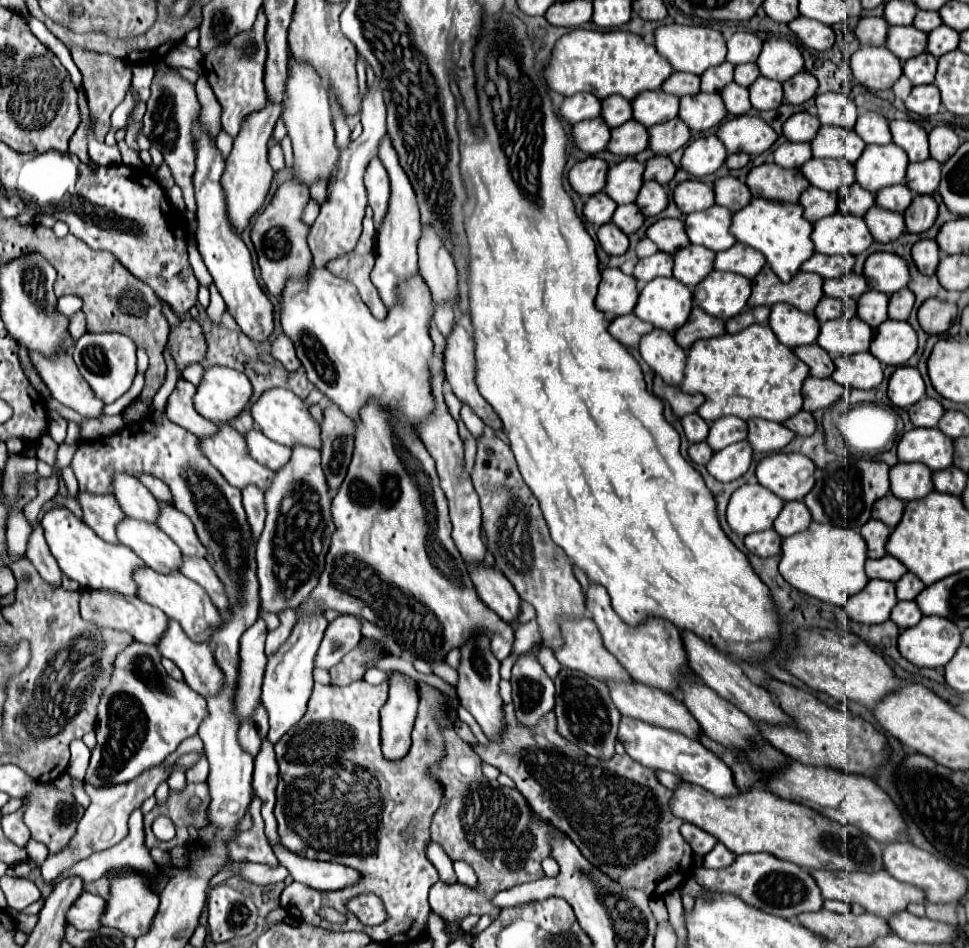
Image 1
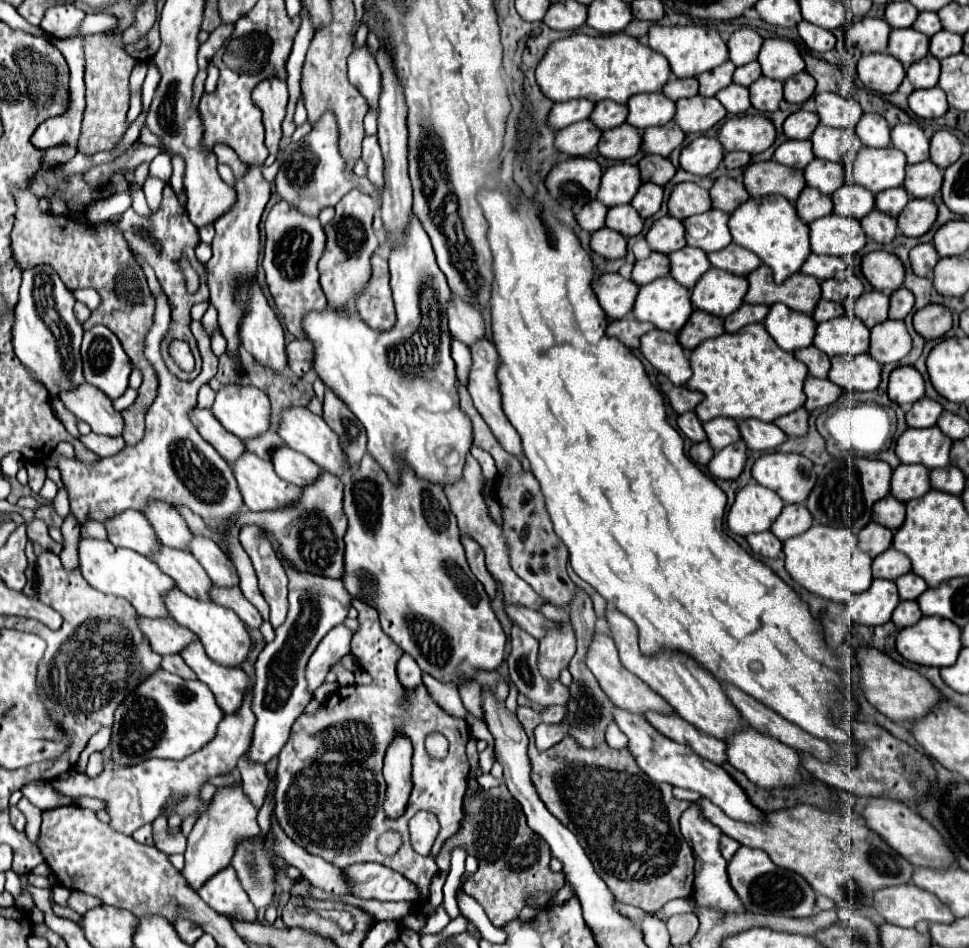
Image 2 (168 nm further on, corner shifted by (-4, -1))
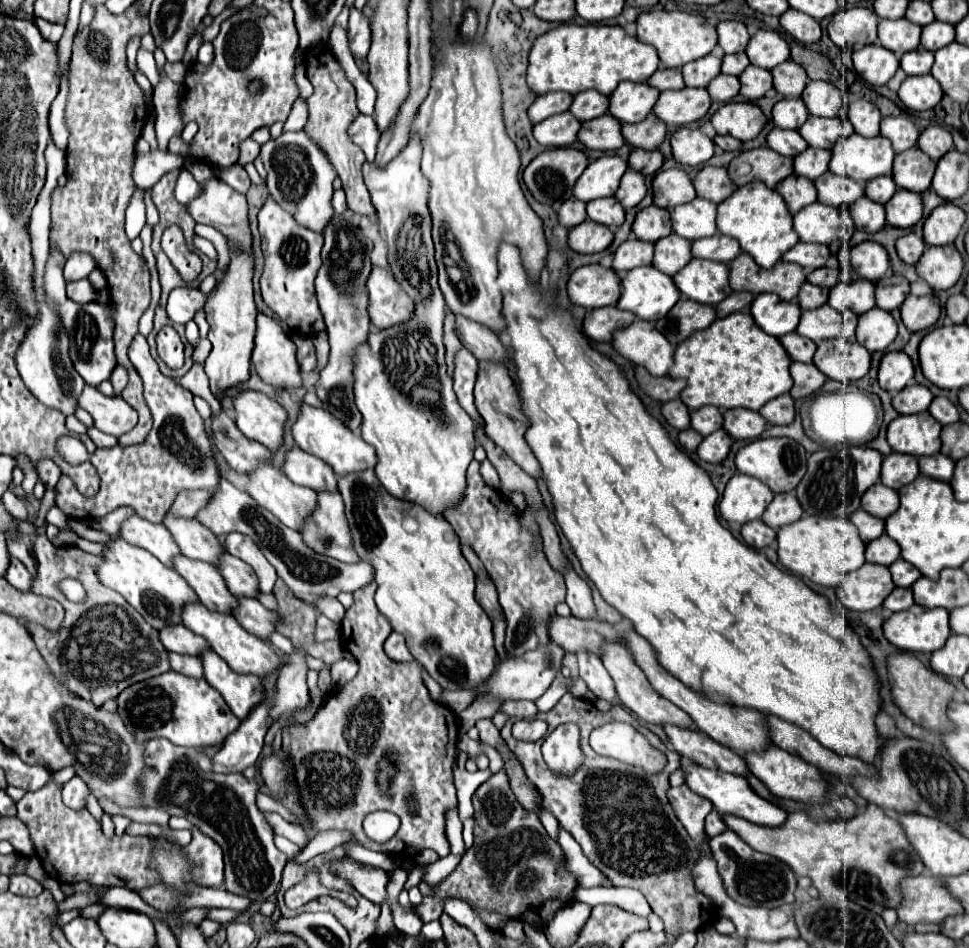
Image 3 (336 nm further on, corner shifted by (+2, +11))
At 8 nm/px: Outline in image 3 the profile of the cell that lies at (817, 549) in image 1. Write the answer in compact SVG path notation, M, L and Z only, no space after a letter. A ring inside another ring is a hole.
M803 515L799 521L789 523L777 531L777 543L779 543L779 549L777 549L779 561L785 565L787 571L791 571L793 575L801 575L817 585L823 585L823 587L837 587L847 573L851 573L853 569L859 569L865 563L865 557L863 557L865 543L859 539L855 525L851 525L848 517Z

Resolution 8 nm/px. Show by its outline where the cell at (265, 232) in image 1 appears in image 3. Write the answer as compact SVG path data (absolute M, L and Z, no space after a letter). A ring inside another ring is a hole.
M267 197L263 209L259 211L259 233L261 233L261 251L265 257L261 275L263 301L295 333L311 335L313 331L324 330L326 327L321 318L323 315L319 311L313 285L313 279L321 265L319 251L323 245L323 235L299 225L279 203L273 201L273 197Z

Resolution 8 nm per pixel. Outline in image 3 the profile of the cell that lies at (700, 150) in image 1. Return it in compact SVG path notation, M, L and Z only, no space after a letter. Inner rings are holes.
M681 127L671 135L673 157L681 165L701 165L713 157L713 141L699 129Z

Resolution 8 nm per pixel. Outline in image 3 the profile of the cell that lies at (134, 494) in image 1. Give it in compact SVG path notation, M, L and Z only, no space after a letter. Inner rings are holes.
M167 513L163 517L163 525L173 535L181 553L189 559L217 563L217 557L223 553L223 547L219 545L215 533L211 533L197 519L187 519Z

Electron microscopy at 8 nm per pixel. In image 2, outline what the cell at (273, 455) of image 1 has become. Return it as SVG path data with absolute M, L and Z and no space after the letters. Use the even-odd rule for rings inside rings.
M281 447L281 449L273 451L273 467L281 479L285 479L301 489L311 485L321 475L321 469L313 461L309 461L309 457L297 453L289 447Z

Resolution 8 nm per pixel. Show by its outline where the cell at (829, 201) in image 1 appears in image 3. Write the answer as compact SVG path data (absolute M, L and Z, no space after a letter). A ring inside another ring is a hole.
M789 175L775 189L785 199L785 203L787 203L787 207L789 207L789 211L793 215L799 213L803 207L807 207L807 205L817 201L817 189L807 177Z

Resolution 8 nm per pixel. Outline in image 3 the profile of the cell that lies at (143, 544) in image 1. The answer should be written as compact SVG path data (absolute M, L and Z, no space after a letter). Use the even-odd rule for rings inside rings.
M179 555L173 561L173 569L191 585L191 589L197 593L199 601L207 609L231 613L237 607L235 597L227 591L223 577L211 563L195 561Z

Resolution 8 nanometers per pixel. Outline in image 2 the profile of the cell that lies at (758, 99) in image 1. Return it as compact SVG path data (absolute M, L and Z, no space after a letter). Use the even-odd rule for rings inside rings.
M759 77L751 87L751 105L761 111L761 113L771 113L779 109L779 103L783 101L783 83L769 79L769 77Z

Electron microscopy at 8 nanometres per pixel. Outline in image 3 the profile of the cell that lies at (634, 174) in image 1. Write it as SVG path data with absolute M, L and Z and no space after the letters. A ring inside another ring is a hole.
M603 155L589 163L579 181L573 187L573 195L581 201L593 201L599 197L611 197L623 173L629 169L627 161L619 155Z

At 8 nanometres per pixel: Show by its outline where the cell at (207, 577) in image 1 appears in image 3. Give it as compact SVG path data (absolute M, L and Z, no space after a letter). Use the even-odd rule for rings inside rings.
M237 597L239 607L233 609L235 619L253 635L267 639L271 635L271 631L275 631L275 621L277 621L277 613L265 609L257 599L249 599L249 597Z

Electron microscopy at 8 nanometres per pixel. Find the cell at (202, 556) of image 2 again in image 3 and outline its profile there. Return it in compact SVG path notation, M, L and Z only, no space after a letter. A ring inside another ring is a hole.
M223 551L219 555L219 561L215 565L219 569L219 573L225 577L225 583L227 583L227 589L233 593L233 595L247 595L247 597L255 597L259 593L257 589L257 579L255 579L255 573L253 569L239 561L237 557L233 557L231 553Z

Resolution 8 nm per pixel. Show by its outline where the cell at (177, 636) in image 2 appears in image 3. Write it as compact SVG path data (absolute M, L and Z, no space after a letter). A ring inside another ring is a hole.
M167 625L159 629L161 643L167 651L183 653L183 655L199 655L201 651L209 649L207 641L201 635L195 635L185 625Z

